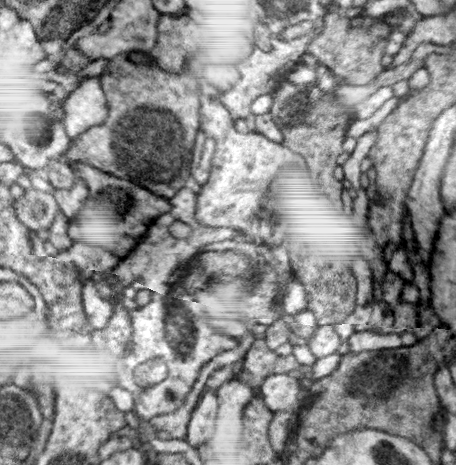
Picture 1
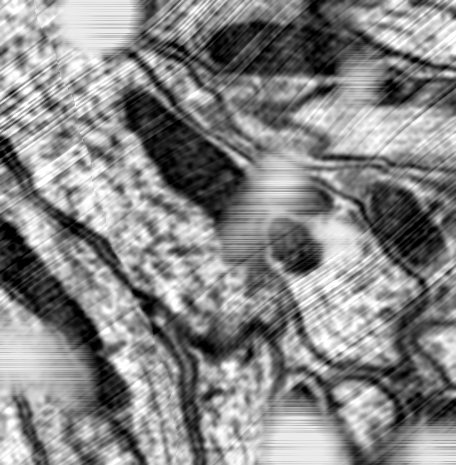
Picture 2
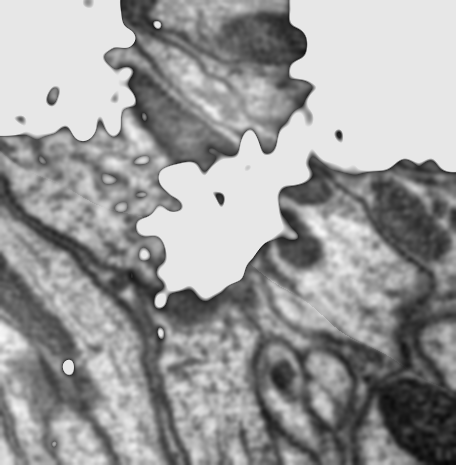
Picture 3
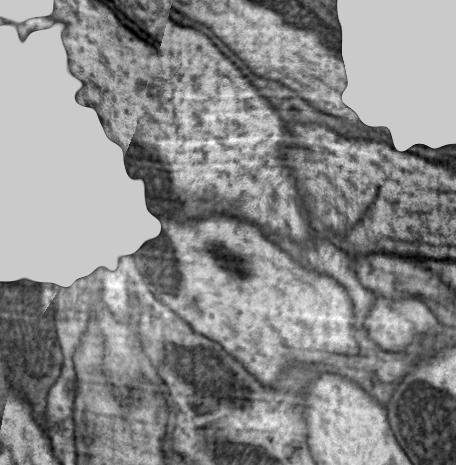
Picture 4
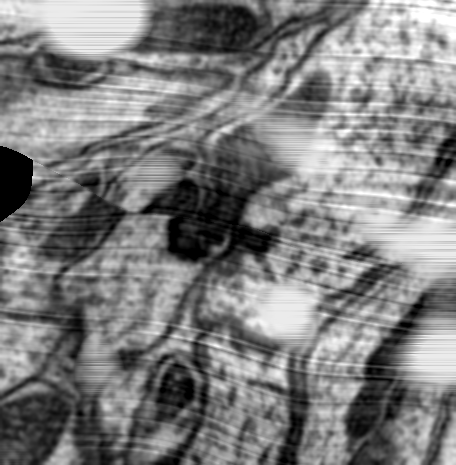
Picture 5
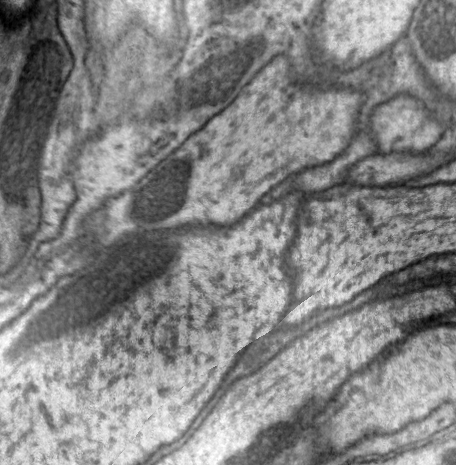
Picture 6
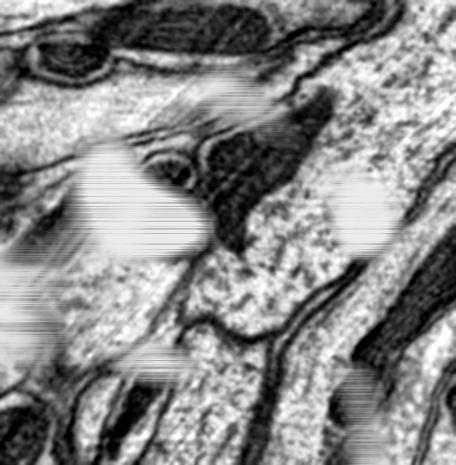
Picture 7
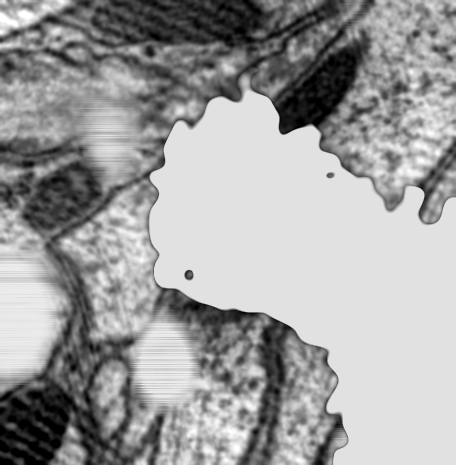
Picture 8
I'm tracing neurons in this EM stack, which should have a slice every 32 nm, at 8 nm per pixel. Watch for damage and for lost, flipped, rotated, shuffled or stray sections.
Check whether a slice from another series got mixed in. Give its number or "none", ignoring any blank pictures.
1

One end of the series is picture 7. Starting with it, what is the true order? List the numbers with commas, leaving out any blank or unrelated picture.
7, 5, 2, 3, 8, 4, 6

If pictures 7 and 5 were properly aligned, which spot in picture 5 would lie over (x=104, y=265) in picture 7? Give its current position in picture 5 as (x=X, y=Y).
(x=120, y=264)

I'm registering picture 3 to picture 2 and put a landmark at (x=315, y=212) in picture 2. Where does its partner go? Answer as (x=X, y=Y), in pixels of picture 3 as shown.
(x=315, y=204)

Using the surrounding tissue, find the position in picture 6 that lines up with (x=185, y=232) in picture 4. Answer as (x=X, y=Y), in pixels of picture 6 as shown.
(x=197, y=210)

